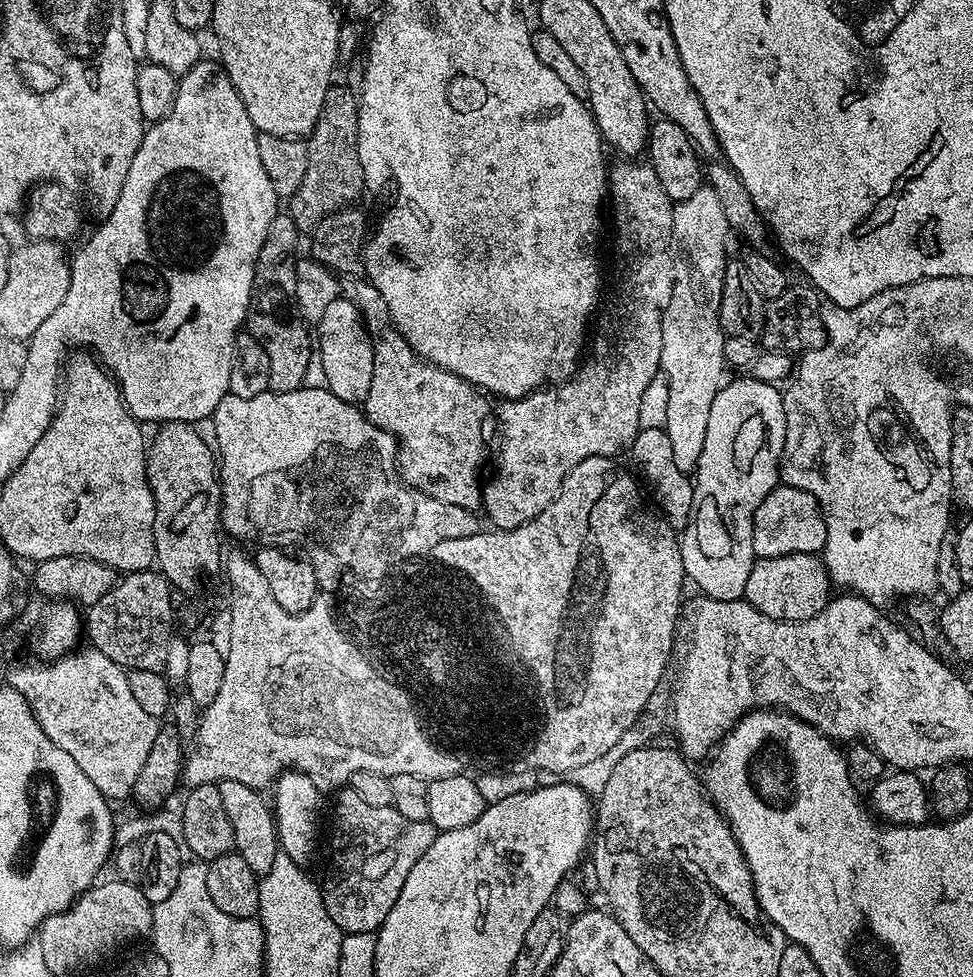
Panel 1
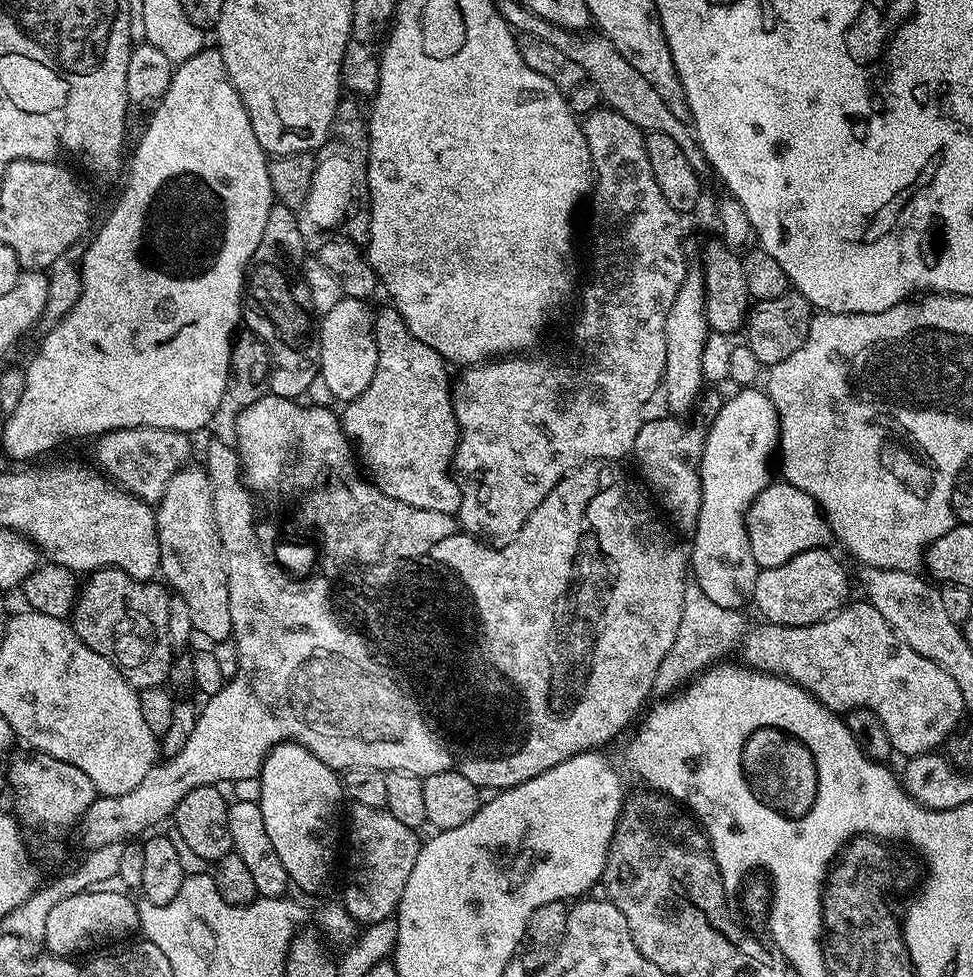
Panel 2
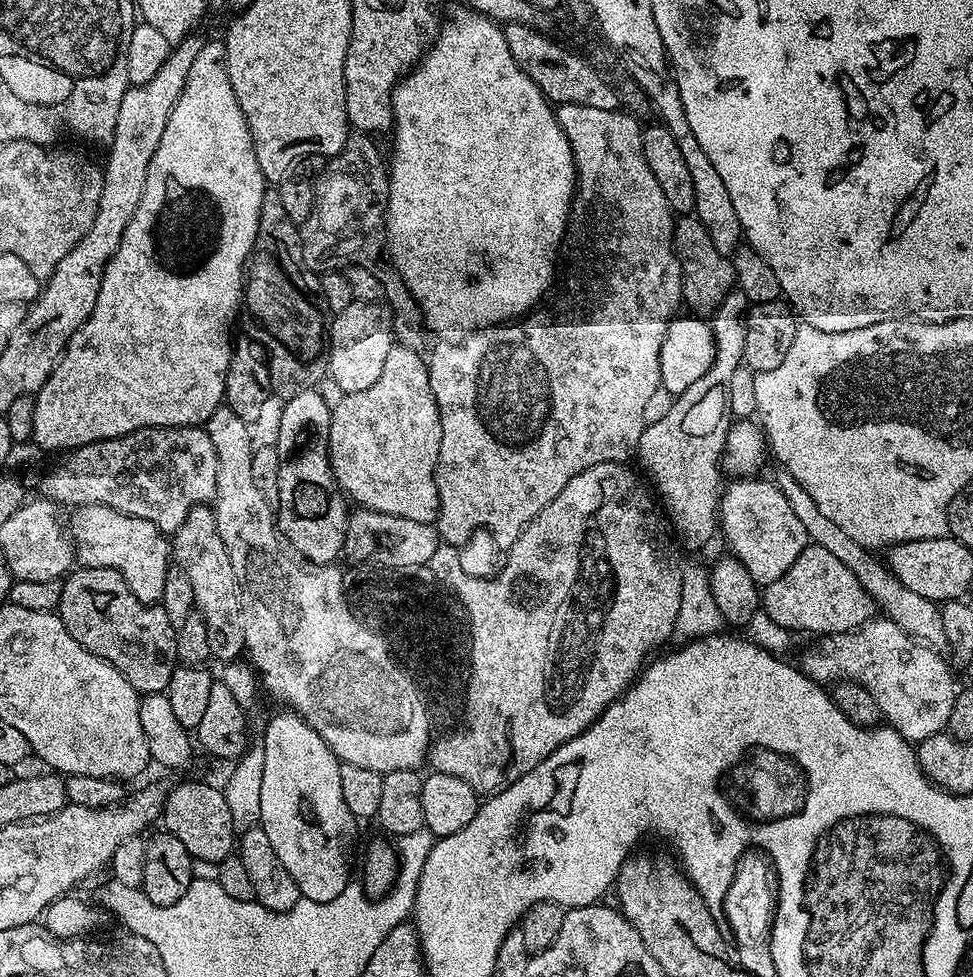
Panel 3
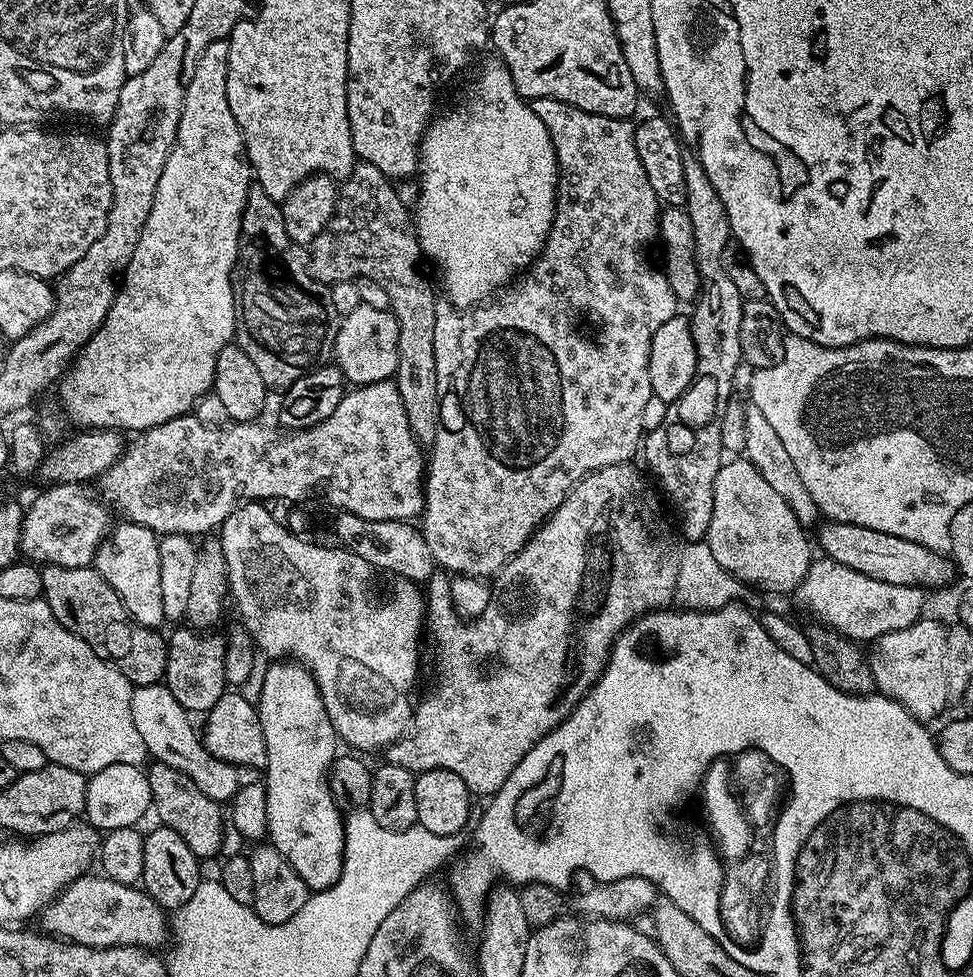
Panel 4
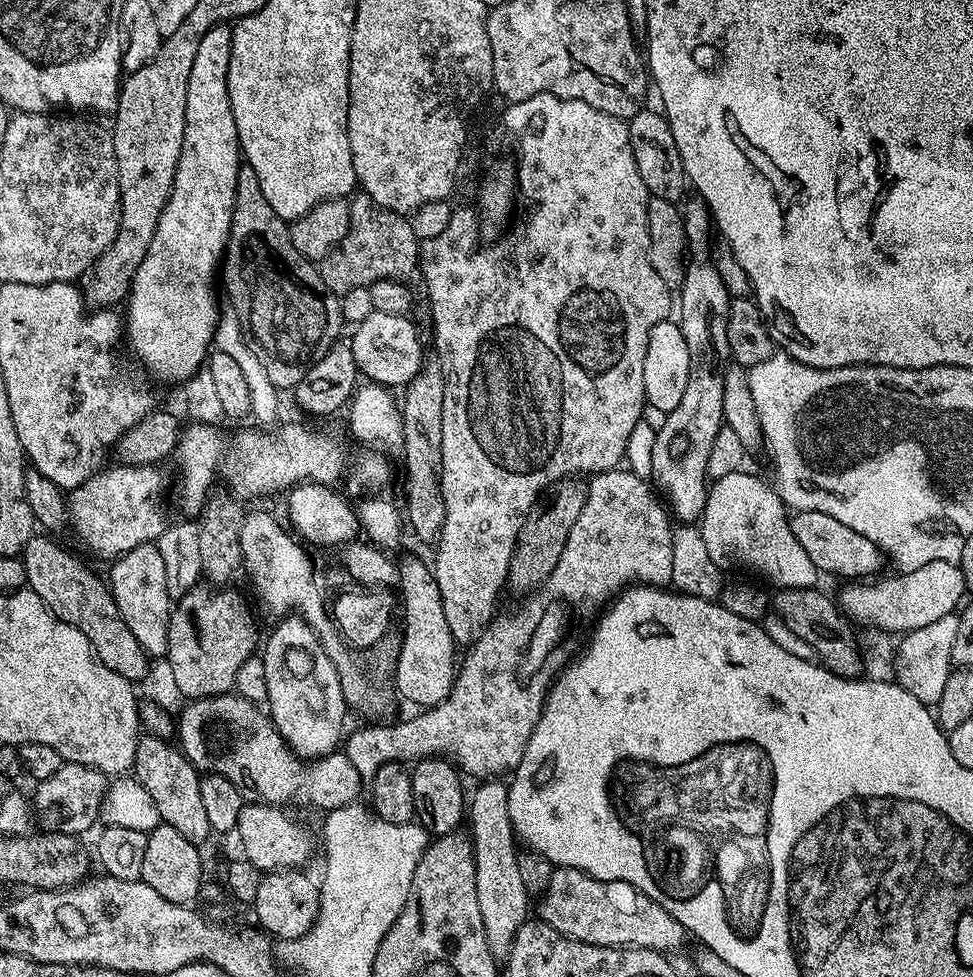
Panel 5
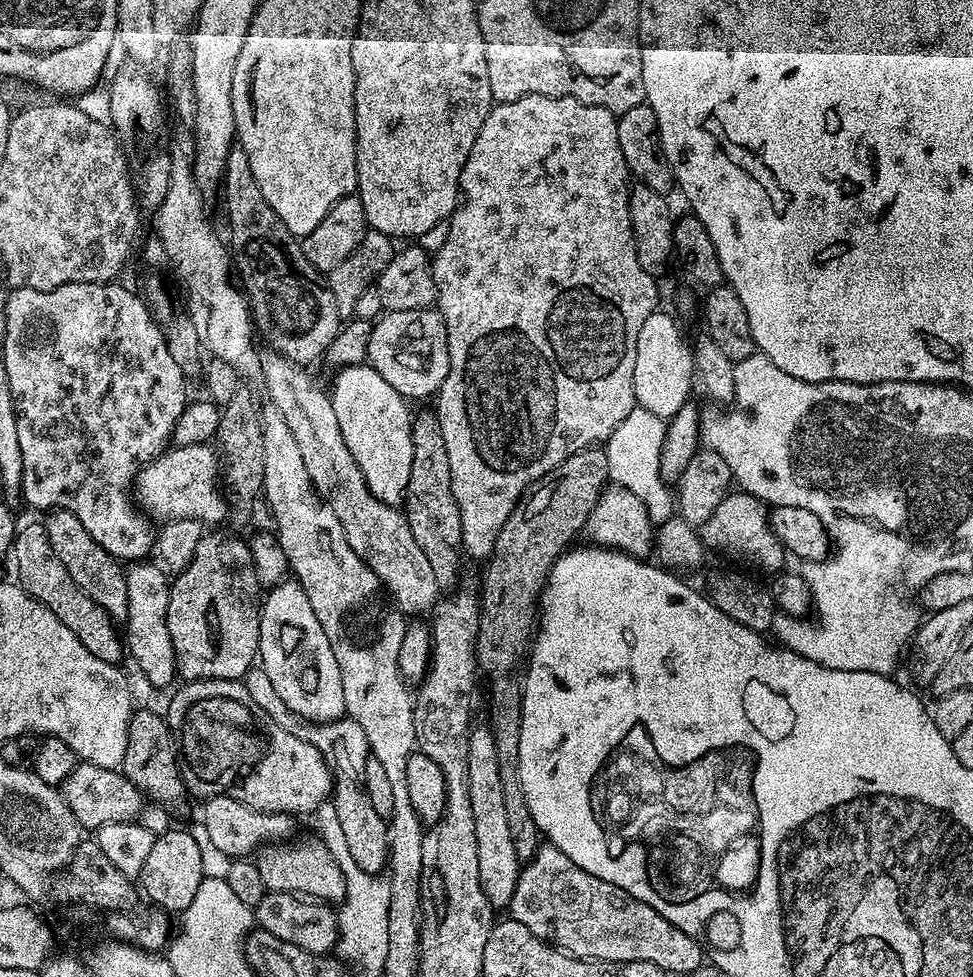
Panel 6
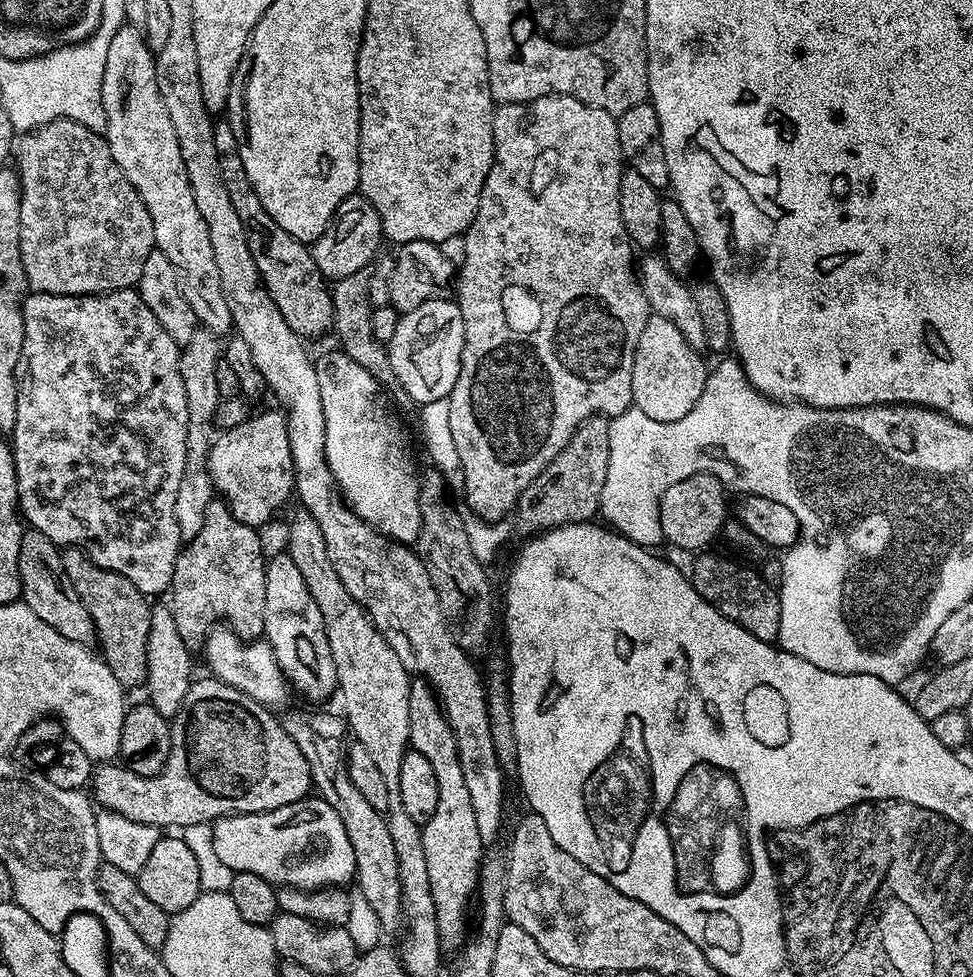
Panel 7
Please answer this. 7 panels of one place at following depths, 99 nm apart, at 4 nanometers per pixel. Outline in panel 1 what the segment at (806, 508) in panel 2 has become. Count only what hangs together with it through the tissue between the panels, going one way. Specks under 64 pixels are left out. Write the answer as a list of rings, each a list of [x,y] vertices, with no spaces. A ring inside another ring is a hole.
[[[780,482],[770,494],[766,494],[766,498],[762,498],[762,506],[758,506],[754,514],[752,533],[754,550],[761,560],[782,558],[782,554],[820,554],[826,546],[824,511],[818,506],[814,494]]]

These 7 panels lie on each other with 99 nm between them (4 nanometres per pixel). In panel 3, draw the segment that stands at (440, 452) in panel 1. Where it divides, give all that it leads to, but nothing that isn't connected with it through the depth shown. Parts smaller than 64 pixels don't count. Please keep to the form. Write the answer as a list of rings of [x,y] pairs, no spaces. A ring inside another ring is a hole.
[[[393,343],[378,380],[366,390],[341,395],[341,400],[332,404],[328,462],[340,491],[353,505],[368,508],[371,512],[410,518],[410,522],[435,525],[440,513],[436,463],[442,446],[442,422],[434,390],[428,381],[428,365],[420,354],[415,348]]]

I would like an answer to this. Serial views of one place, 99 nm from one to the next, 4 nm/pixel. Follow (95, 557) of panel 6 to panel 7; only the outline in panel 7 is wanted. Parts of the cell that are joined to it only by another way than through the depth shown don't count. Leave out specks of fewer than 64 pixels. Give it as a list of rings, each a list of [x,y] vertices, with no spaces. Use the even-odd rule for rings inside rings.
[[[65,547],[60,557],[62,570],[66,570],[66,578],[70,578],[70,586],[74,586],[94,622],[98,652],[106,666],[110,666],[114,678],[118,678],[125,689],[132,690],[135,684],[143,685],[148,678],[146,638],[150,634],[149,597],[143,596],[130,578],[95,564],[81,548]]]

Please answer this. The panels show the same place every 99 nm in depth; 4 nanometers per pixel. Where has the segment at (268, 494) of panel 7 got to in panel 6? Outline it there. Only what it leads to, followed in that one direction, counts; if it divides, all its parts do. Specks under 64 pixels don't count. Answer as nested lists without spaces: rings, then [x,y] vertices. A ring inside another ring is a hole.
[[[211,443],[169,447],[136,477],[134,492],[139,507],[156,522],[194,519],[208,526],[222,523],[226,520],[226,496],[222,488],[220,493],[220,488],[216,485],[216,479],[219,476],[221,479],[222,476],[222,464],[221,461],[220,464],[216,461],[216,456],[218,457],[217,449]]]

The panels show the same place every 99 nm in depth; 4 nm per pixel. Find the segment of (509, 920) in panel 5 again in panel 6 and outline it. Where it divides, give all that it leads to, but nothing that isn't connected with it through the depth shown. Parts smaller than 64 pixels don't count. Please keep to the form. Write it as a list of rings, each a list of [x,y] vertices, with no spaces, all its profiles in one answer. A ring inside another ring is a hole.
[[[473,727],[468,733],[468,773],[470,774],[470,807],[474,810],[474,838],[478,842],[478,874],[482,890],[492,903],[493,909],[507,909],[514,898],[514,886],[518,886],[522,861],[514,854],[514,841],[510,838],[510,822],[506,818],[502,774],[498,774],[498,754],[494,750],[491,727]]]

